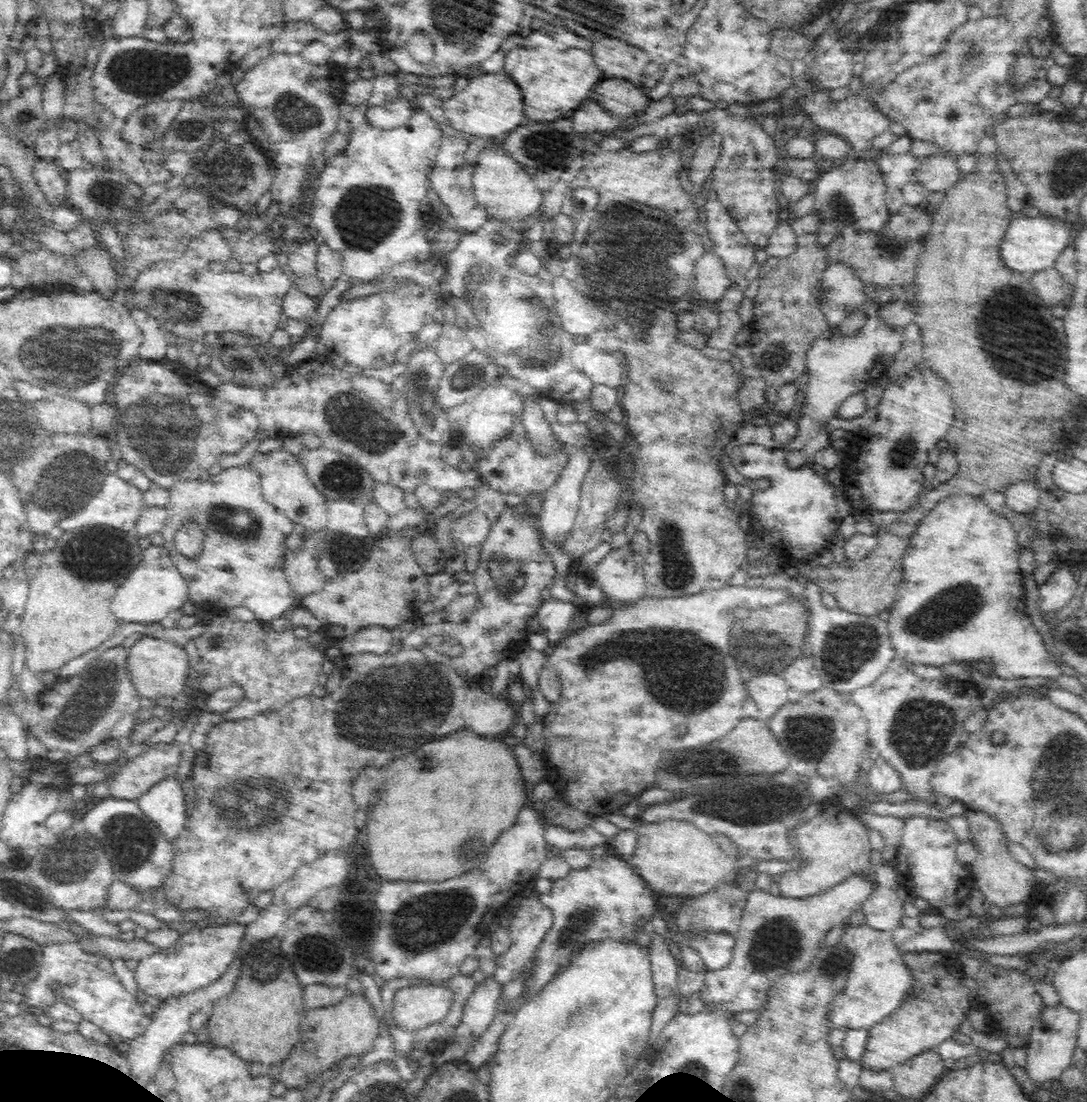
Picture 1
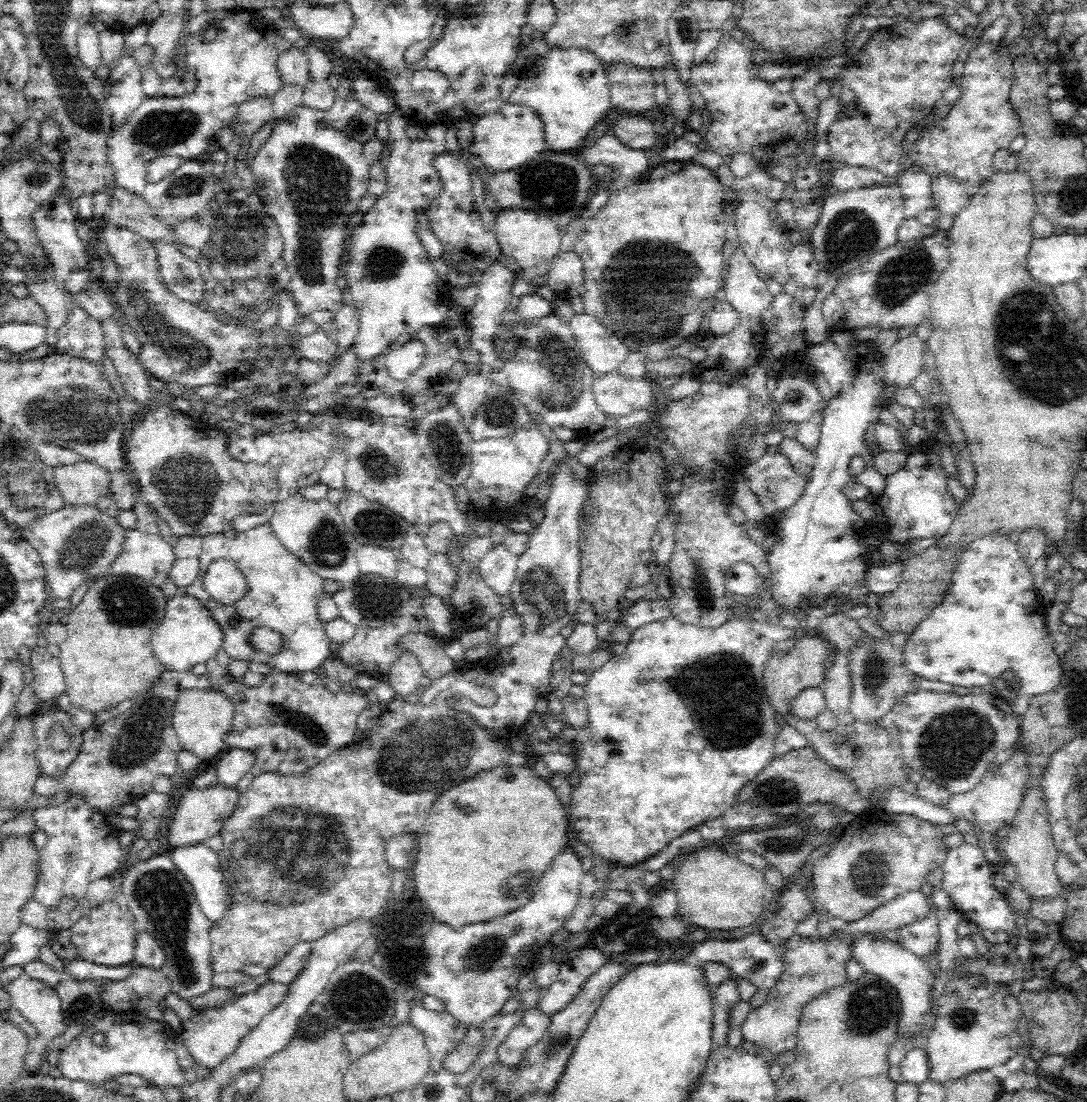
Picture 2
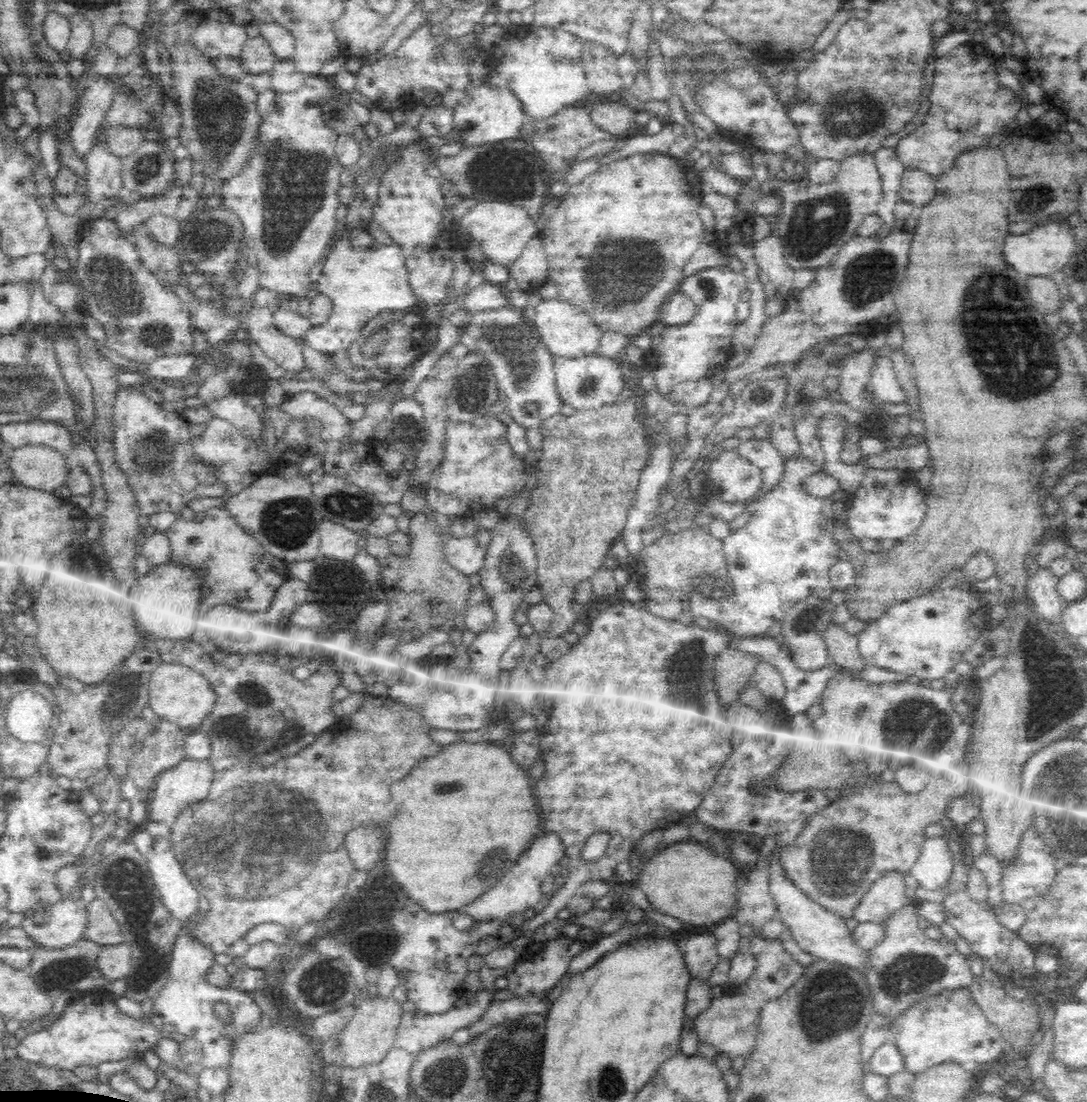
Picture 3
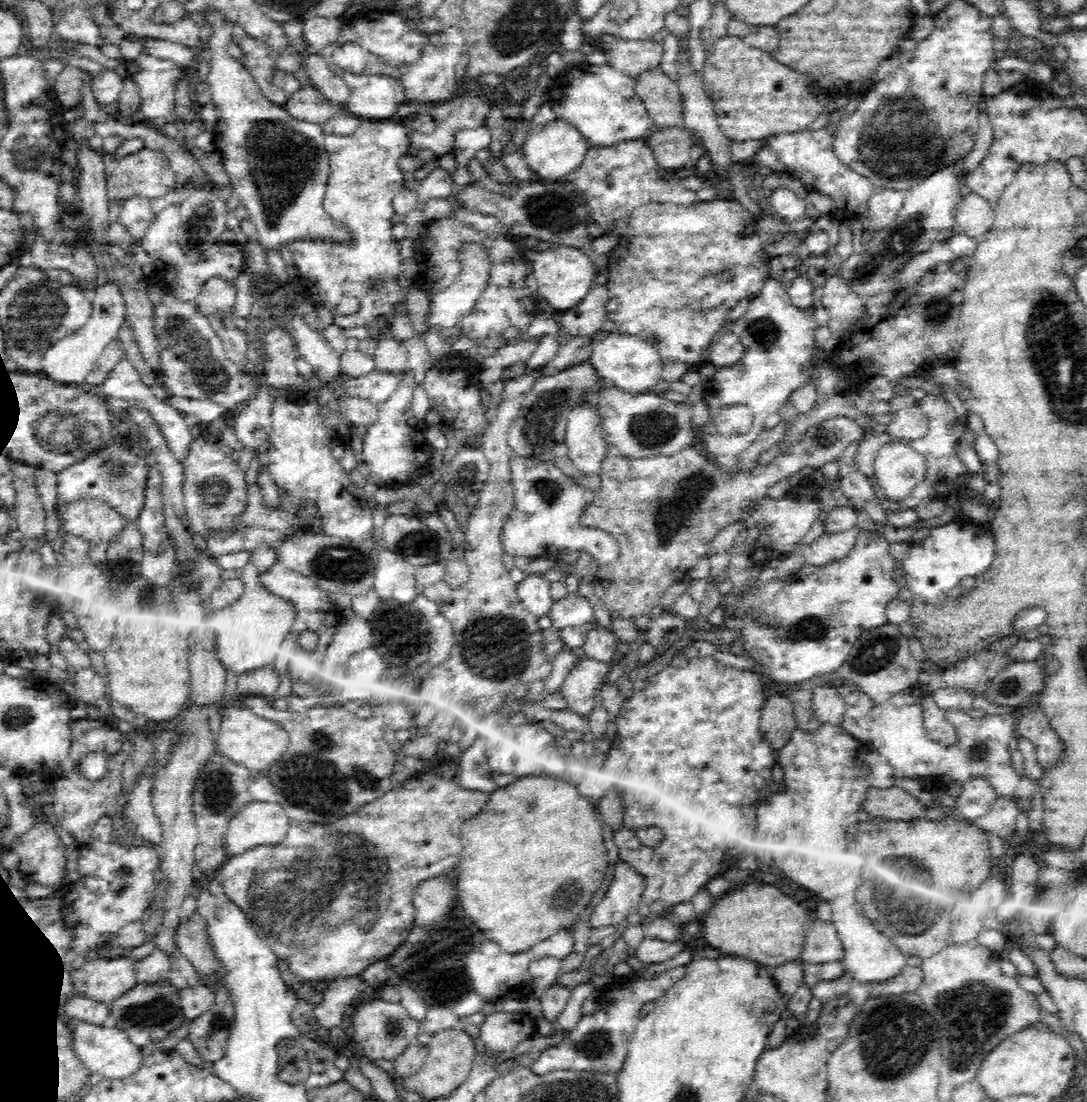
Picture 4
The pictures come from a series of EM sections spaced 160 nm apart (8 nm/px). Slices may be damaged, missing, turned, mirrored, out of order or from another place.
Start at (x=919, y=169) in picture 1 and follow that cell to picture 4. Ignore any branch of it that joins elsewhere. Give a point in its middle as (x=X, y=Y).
(x=973, y=218)

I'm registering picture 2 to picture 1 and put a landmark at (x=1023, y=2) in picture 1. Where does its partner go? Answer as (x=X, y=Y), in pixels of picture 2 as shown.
(x=1030, y=21)

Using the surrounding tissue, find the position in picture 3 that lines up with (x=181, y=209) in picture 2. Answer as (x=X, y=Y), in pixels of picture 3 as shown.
(x=152, y=188)

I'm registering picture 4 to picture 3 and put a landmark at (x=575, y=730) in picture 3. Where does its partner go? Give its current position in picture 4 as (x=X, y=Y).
(x=629, y=771)

